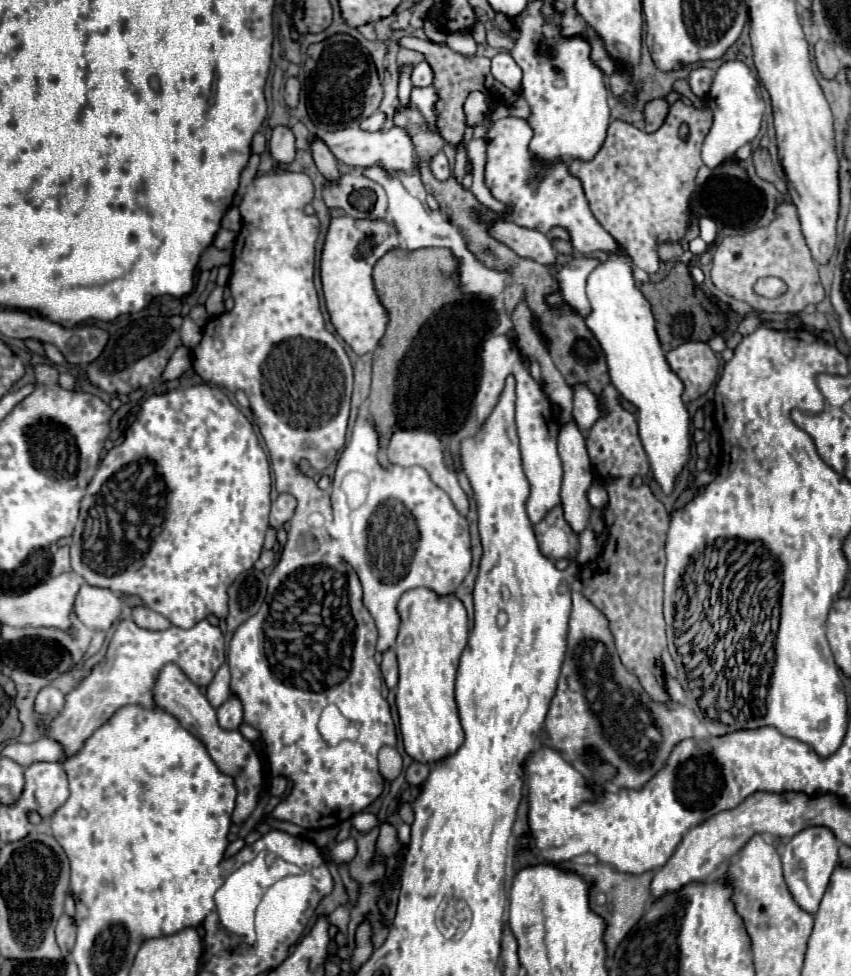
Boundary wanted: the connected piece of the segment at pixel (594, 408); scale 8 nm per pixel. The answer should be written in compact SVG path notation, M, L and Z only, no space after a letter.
M582 382L572 386L574 390L574 420L580 430L590 430L594 420L598 420L600 410L598 410L598 398L590 392L590 388Z

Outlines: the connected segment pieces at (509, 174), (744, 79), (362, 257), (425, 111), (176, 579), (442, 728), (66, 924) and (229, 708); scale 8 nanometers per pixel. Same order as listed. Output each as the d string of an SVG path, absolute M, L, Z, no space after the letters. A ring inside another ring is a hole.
M502 118L494 122L486 134L488 142L488 162L486 162L486 186L492 196L500 202L514 206L514 224L530 230L538 230L548 234L550 228L562 226L570 232L572 246L582 252L590 254L596 250L602 252L616 252L616 240L590 216L590 208L586 204L586 196L582 192L580 180L574 180L570 172L566 172L566 164L548 164L536 168L530 160L528 142L532 140L532 128L526 120L520 118ZM542 174L542 182L536 178Z
M740 60L724 62L716 70L712 88L706 96L706 106L712 110L714 122L702 146L702 160L708 168L716 168L724 160L732 158L740 146L756 138L762 124L762 114L764 114L764 100L760 94L760 84L744 62Z
M340 216L330 222L320 259L324 300L338 336L360 356L378 346L388 324L388 314L374 290L372 268L386 252L398 246L396 228L384 220L354 220L350 216Z
M414 86L412 88L412 94L410 94L410 100L412 104L420 110L420 114L424 116L424 122L428 124L428 128L432 132L438 132L438 114L436 114L436 104L440 100L438 96L438 90L434 86L426 86L426 88L418 88Z
M196 384L184 392L174 390L168 394L154 394L146 398L134 418L134 422L124 432L124 442L108 450L102 458L96 476L86 488L86 496L80 504L80 518L76 530L72 534L70 544L70 558L72 570L80 574L88 584L110 588L122 594L136 594L144 600L144 604L168 618L178 628L192 628L196 622L214 614L218 620L228 616L228 586L240 576L244 570L250 570L254 562L260 558L264 546L264 534L268 528L270 516L270 490L272 490L272 476L270 476L270 462L258 442L252 422L230 402L230 398L222 392L222 388L212 384Z
M414 588L398 600L400 632L396 656L400 680L396 688L399 732L404 750L418 762L434 764L454 754L464 742L464 730L454 700L454 678L462 650L468 642L468 614L456 594L436 594L432 588Z
M62 914L62 918L58 920L58 926L56 926L56 942L58 942L64 956L68 956L72 952L74 940L76 940L74 920L68 914Z
M230 694L230 698L216 710L216 714L218 714L218 724L224 730L238 730L240 724L244 722L242 702L238 700L236 694Z

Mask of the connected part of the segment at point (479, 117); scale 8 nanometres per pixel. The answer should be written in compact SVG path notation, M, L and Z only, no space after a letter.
M470 92L466 104L464 104L464 112L466 112L466 122L470 126L482 122L484 118L488 118L488 114L492 112L494 102L490 94L484 92Z

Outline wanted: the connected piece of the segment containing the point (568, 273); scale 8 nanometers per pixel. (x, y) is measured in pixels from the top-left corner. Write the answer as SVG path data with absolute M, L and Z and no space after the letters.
M576 258L564 264L556 274L560 292L548 296L548 304L558 306L564 302L572 306L578 314L586 316L586 312L590 312L590 304L586 298L586 278L596 266L598 266L598 260L592 260L592 258Z

